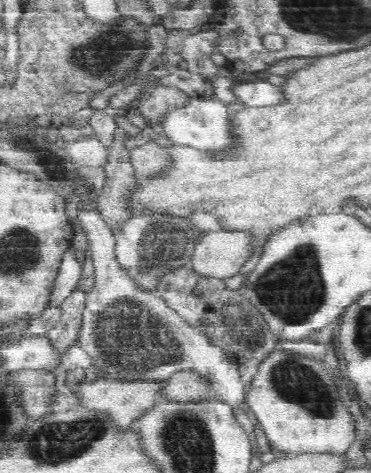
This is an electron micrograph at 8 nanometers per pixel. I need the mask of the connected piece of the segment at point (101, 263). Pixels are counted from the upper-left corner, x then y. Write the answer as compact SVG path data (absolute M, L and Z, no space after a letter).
M93 203L86 207L85 211L80 212L76 219L84 230L86 231L86 236L90 241L91 248L91 256L93 261L93 286L91 286L86 300L85 300L85 310L82 313L82 320L80 321L80 330L78 331L78 338L76 343L81 349L83 349L83 353L88 357L88 360L91 360L92 368L99 372L100 376L107 377L110 379L126 379L126 380L165 380L167 381L171 376L178 374L182 371L193 370L197 373L201 373L201 375L209 375L211 379L213 379L213 383L217 383L215 386L215 400L227 401L231 406L237 407L244 402L243 397L243 379L238 372L238 364L228 359L228 357L224 354L224 352L217 346L213 346L208 342L208 339L204 336L203 332L199 330L197 327L193 327L189 325L182 317L177 315L177 312L174 309L171 309L167 304L162 300L162 298L156 293L156 291L151 291L150 288L146 288L146 286L142 286L139 284L137 280L134 279L133 276L127 272L127 269L117 260L116 257L116 237L115 234L107 228L107 225L103 223L103 219L99 219L99 215L97 215L97 211L95 211L95 207L93 207Z

